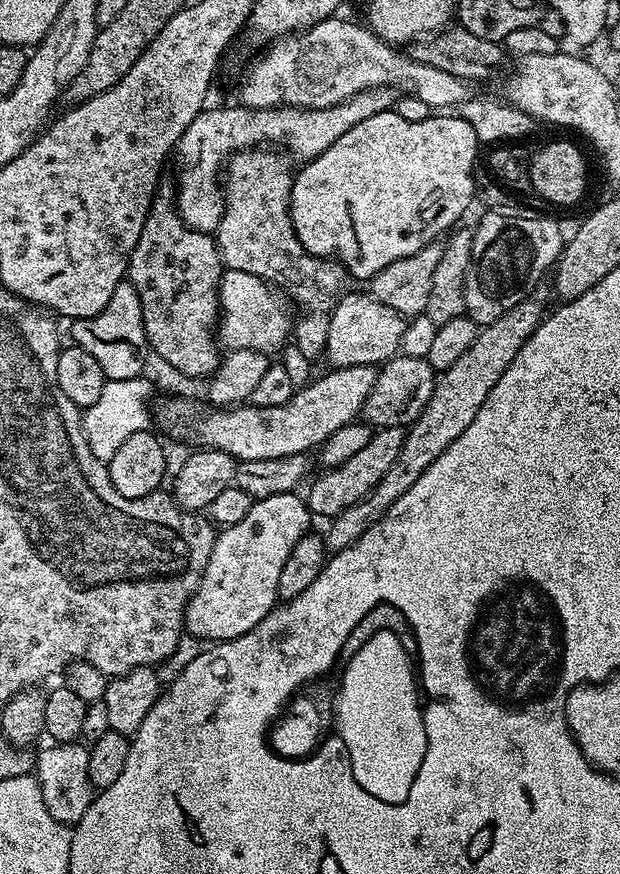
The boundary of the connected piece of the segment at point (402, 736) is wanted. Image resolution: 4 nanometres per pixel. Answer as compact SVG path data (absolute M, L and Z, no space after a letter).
M390 629L374 633L349 658L336 696L336 728L350 754L358 786L378 802L406 802L426 758L428 728L424 725L413 657L408 657L403 642Z

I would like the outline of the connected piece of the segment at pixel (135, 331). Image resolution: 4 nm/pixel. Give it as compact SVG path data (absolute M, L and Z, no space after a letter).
M122 282L114 289L114 294L98 314L90 318L71 321L71 343L86 350L102 366L102 374L110 380L135 380L143 377L148 364L150 349L146 338L146 326L142 318L142 302L134 286Z

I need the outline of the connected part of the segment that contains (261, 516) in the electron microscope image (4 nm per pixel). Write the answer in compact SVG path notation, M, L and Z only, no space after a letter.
M296 492L274 494L271 498L253 500L250 514L242 518L242 522L234 522L234 526L223 529L214 542L214 550L210 550L210 562L196 587L195 594L184 611L184 632L197 636L204 642L233 640L258 626L266 614L270 614L278 603L278 577L282 575L282 565L290 558L290 550L298 543L298 538L309 535L308 528L314 523L314 517L308 510L303 495Z

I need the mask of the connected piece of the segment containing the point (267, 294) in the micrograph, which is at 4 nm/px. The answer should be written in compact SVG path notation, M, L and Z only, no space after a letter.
M229 267L220 278L219 343L228 350L249 348L269 354L279 353L294 332L294 316L288 313L289 301L279 294L267 280Z

